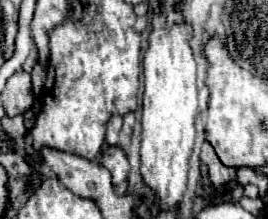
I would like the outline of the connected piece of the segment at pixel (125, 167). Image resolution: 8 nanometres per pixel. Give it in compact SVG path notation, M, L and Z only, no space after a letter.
M108 146L100 156L100 164L112 172L112 182L116 186L128 178L130 164L128 164L128 158L120 146Z

